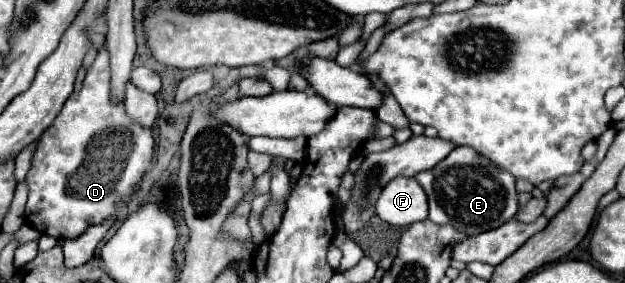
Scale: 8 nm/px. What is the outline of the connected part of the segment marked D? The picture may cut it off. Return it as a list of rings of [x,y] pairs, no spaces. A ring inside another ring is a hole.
[[[102,48],[92,64],[92,68],[88,70],[86,78],[84,78],[84,84],[82,84],[82,90],[78,94],[72,94],[64,108],[60,110],[60,114],[56,116],[56,120],[52,122],[52,126],[40,136],[40,142],[38,142],[38,148],[34,152],[34,160],[32,160],[32,166],[28,170],[28,176],[26,176],[26,182],[28,182],[28,202],[26,202],[26,220],[36,228],[40,230],[42,234],[48,234],[48,236],[54,236],[54,238],[72,238],[72,236],[80,236],[84,233],[88,226],[96,226],[96,224],[104,224],[106,220],[110,220],[112,216],[118,214],[118,210],[128,202],[128,198],[134,194],[138,182],[142,180],[144,172],[150,168],[152,164],[152,156],[154,156],[154,138],[152,138],[152,132],[148,128],[142,128],[138,124],[134,124],[126,112],[124,112],[124,106],[118,106],[118,104],[112,104],[110,102],[110,68],[108,68],[108,52],[106,48]]]

